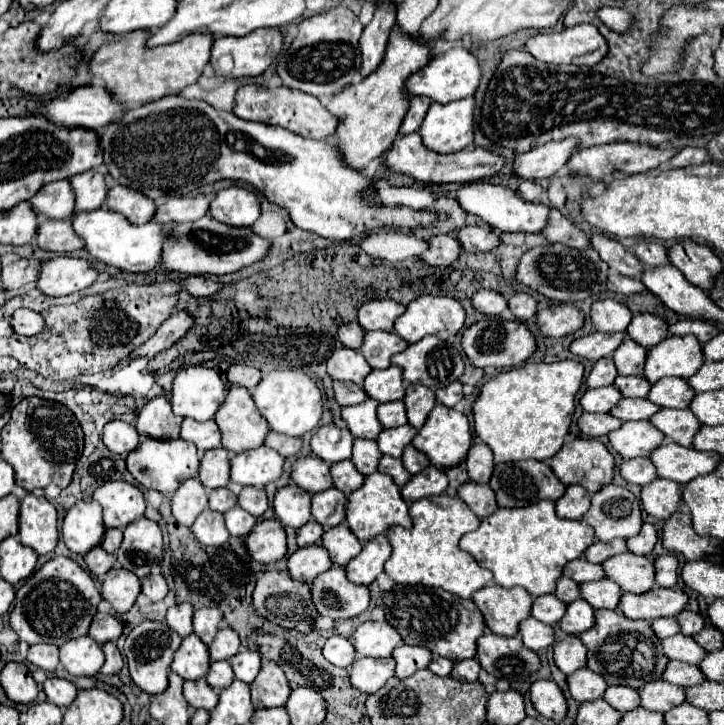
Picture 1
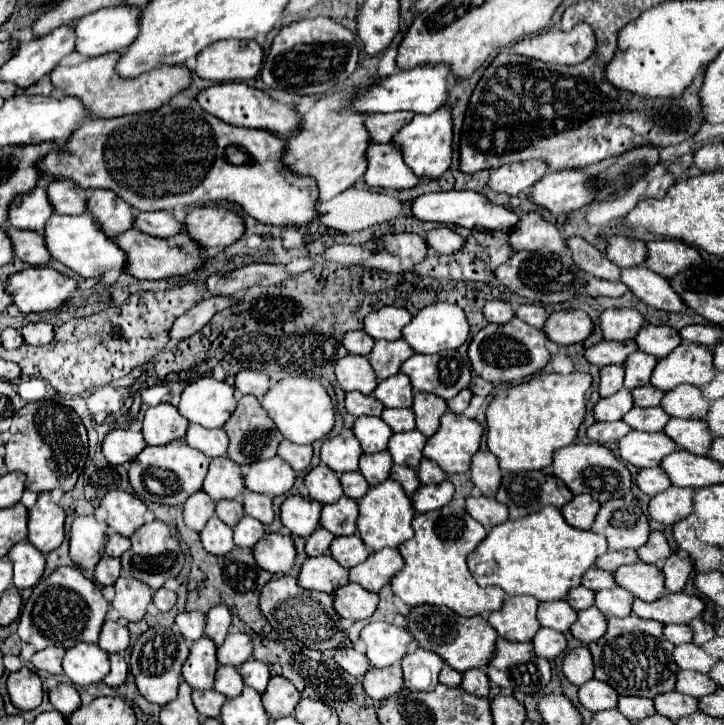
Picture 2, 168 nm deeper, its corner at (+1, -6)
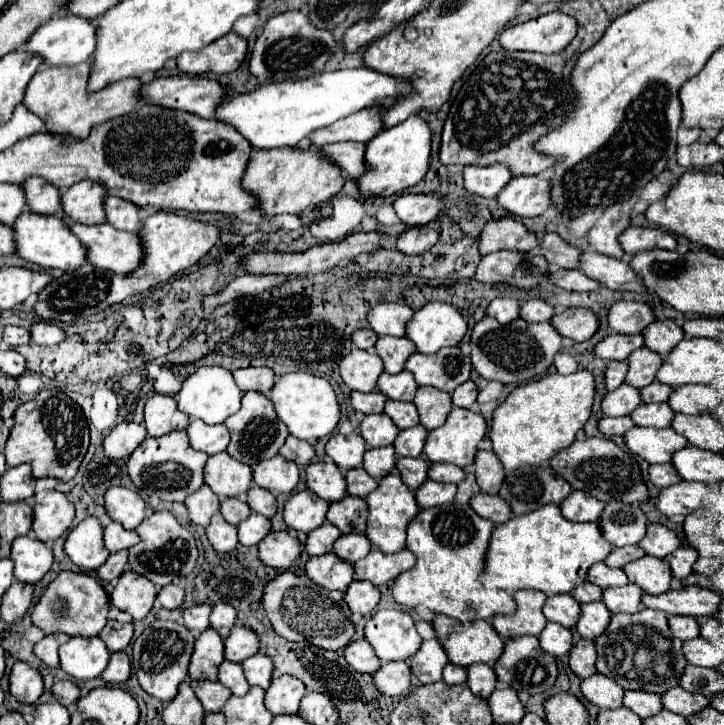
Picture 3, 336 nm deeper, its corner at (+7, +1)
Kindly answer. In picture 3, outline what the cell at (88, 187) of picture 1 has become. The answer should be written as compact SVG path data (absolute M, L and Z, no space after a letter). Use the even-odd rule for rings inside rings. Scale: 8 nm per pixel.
M31 177L31 181L23 181L21 187L27 197L29 211L45 213L45 215L57 215L61 211L61 193L47 181L39 177Z

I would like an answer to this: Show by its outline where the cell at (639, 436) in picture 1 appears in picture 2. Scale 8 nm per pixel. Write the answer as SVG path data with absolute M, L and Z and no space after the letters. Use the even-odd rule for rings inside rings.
M631 430L617 442L617 446L621 460L637 468L655 468L675 450L675 444L667 434L649 434L641 430Z

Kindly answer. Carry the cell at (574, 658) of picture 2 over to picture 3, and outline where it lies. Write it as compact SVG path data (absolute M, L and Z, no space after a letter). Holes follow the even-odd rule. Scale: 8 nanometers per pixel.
M581 639L569 653L569 667L573 673L577 673L581 679L585 679L585 677L591 677L597 673L595 659L597 659L595 643Z

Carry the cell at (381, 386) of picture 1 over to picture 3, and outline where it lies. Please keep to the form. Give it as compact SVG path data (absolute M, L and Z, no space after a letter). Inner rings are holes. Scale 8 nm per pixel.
M401 371L399 375L389 375L383 373L379 377L379 389L395 401L413 401L415 391L417 391L417 383L415 377L411 377L409 371Z

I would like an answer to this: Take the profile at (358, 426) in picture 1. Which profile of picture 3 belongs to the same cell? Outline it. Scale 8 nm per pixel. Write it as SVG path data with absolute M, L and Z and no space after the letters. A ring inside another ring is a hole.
M367 415L361 423L361 437L371 447L385 447L391 445L397 437L399 429L387 415Z

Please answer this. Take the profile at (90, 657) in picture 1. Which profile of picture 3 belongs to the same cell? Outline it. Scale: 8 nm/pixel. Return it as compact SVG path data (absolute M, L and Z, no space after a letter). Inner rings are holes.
M71 637L59 647L61 669L73 679L93 679L109 663L109 651L99 637Z

